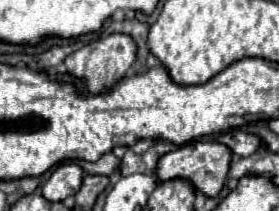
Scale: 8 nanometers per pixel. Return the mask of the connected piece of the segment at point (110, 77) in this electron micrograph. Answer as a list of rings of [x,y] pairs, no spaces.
[[[111,33],[107,37],[101,37],[97,41],[91,41],[83,45],[79,51],[71,53],[65,59],[67,73],[73,73],[75,77],[83,79],[89,93],[101,93],[105,89],[111,89],[121,77],[127,75],[127,69],[131,69],[137,61],[137,43],[131,35],[125,33]]]

